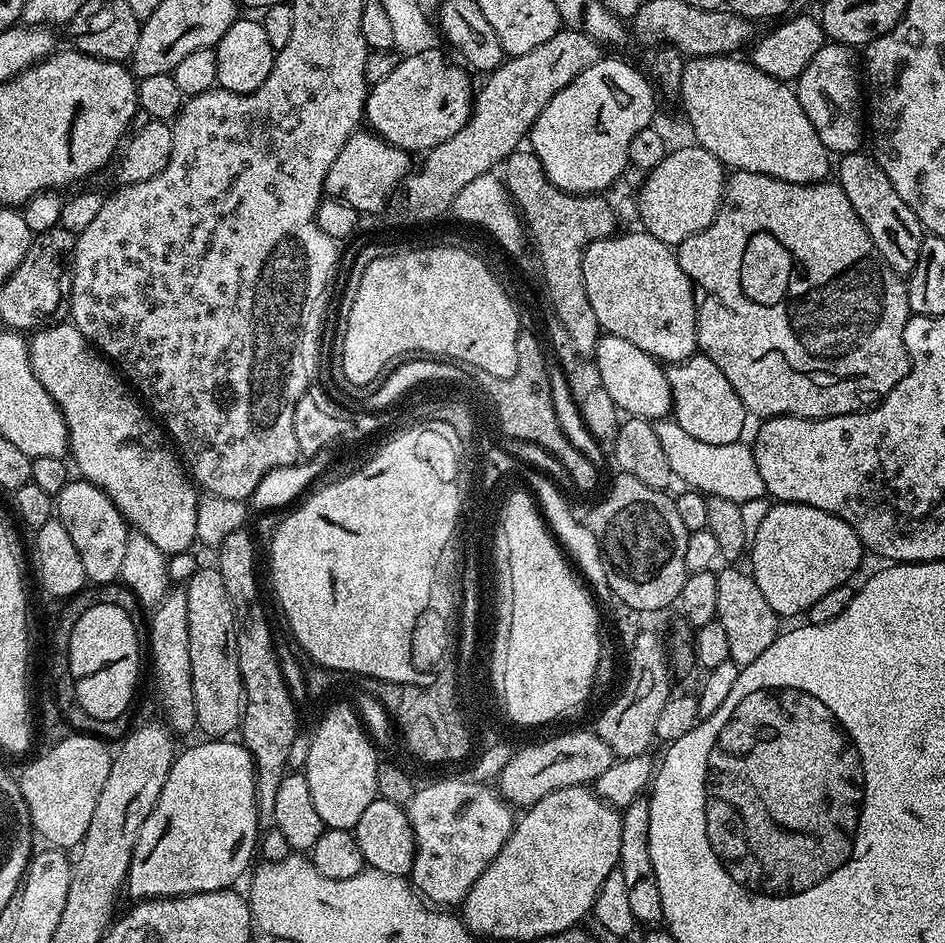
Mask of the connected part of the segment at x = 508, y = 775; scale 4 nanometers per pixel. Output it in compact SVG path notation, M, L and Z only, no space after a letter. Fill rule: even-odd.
M595 731L588 732L564 732L561 736L556 736L553 740L544 740L541 744L528 744L525 748L517 747L505 768L500 772L498 777L499 795L503 797L509 805L524 804L531 806L538 803L546 794L554 790L562 790L570 786L588 786L595 782L605 770L610 770L614 763L614 757L610 746L602 742L602 738L597 736Z

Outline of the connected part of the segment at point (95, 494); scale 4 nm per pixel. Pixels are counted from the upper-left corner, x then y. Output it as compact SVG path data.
M72 478L55 496L54 512L62 526L66 526L66 534L70 534L70 539L78 550L78 558L82 558L82 570L86 570L87 583L117 583L120 580L122 562L126 559L130 525L110 497L86 479Z

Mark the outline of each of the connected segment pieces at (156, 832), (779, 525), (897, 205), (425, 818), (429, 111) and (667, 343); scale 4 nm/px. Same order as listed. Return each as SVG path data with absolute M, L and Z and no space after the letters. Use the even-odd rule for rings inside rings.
M208 738L203 742L205 744L196 744L193 748L186 749L185 752L183 749L176 759L172 761L170 774L162 786L162 794L158 794L158 802L154 806L154 810L150 810L146 822L142 822L142 830L138 834L136 845L130 858L126 881L127 895L132 895L131 899L133 901L159 900L165 896L189 896L199 892L223 892L231 889L235 885L232 883L244 871L246 871L245 873L249 871L248 863L251 862L252 855L254 857L257 855L258 837L261 835L262 829L257 816L256 767L253 764L252 756L242 743L232 738Z
M776 502L771 505L769 513L763 519L758 529L757 536L750 542L750 560L752 556L752 568L750 567L750 575L755 580L758 590L762 590L762 598L766 598L766 602L770 602L770 610L774 610L777 616L787 618L787 616L796 616L807 613L810 606L814 606L814 602L818 602L818 598L823 598L829 590L834 590L834 586L842 586L849 583L853 578L852 575L860 568L860 552L862 553L862 545L858 534L846 522L842 522L842 518L838 518L834 514L830 514L826 510L818 510L812 504L786 504Z
M867 151L845 152L839 157L838 183L846 198L850 198L850 206L854 206L854 214L862 218L862 226L870 234L874 246L878 246L878 254L900 277L911 276L914 266L918 266L918 254L922 250L922 242L926 235L926 229L920 224L918 214L902 202L898 190L894 190L894 182L886 178L886 170L878 166L875 155L866 154Z
M436 780L425 788L417 787L406 805L408 821L416 835L416 857L412 863L410 883L429 905L463 905L466 894L484 873L486 866L502 850L505 837L488 836L492 827L500 828L510 811L499 795L476 799L481 785L459 780ZM476 811L480 811L480 832L476 833Z
M432 48L405 55L393 66L392 73L371 85L364 104L367 123L372 123L371 131L409 154L427 153L446 142L446 138L454 138L472 115L474 84L472 88L469 73L459 63L451 64L442 53L440 48Z
M643 230L622 232L596 240L586 249L582 258L582 278L586 298L590 298L590 306L594 306L594 314L601 329L607 335L617 336L626 342L634 342L638 350L646 350L646 354L669 365L690 359L697 351L698 296L692 280L682 270L673 245L658 242L658 238Z

